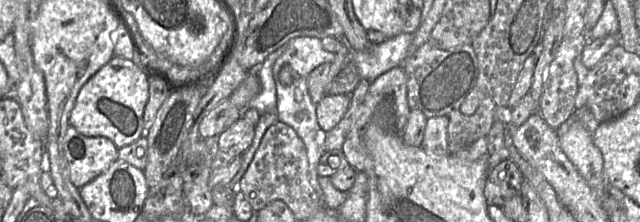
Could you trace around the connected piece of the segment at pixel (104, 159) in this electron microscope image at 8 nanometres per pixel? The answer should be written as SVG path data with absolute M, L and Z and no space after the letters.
M69 125L64 153L73 184L80 189L105 172L119 159L118 150L110 139L85 136Z

